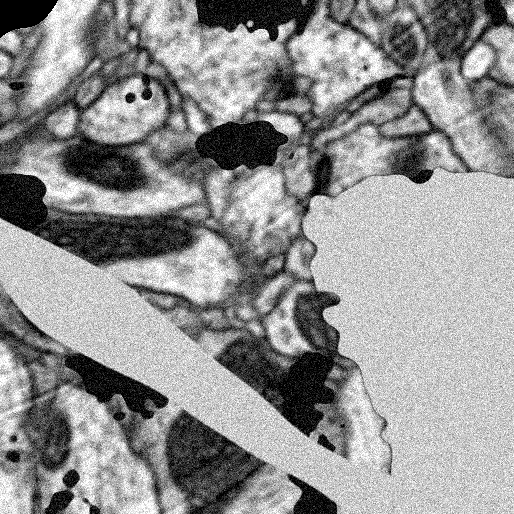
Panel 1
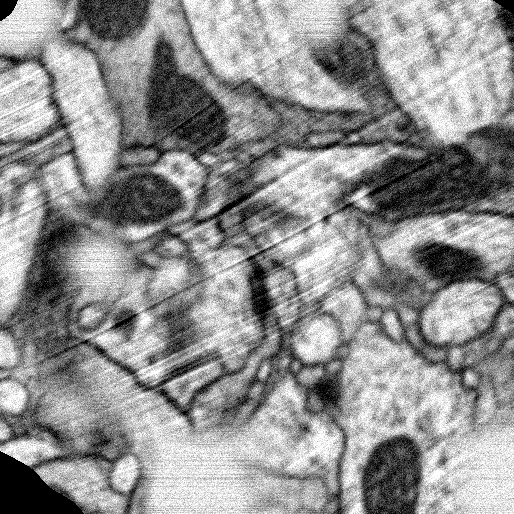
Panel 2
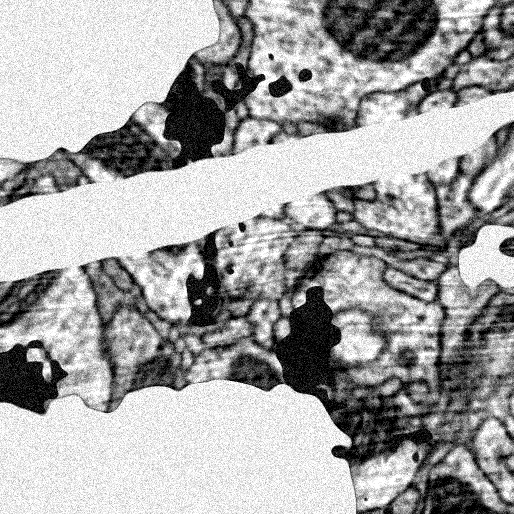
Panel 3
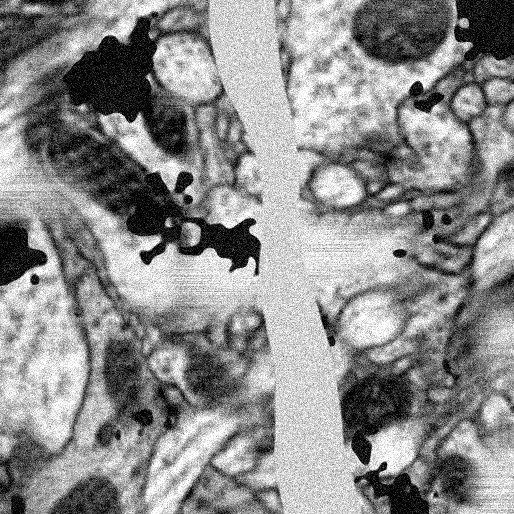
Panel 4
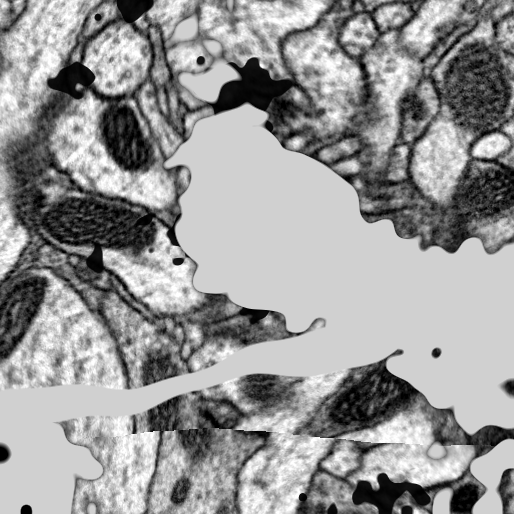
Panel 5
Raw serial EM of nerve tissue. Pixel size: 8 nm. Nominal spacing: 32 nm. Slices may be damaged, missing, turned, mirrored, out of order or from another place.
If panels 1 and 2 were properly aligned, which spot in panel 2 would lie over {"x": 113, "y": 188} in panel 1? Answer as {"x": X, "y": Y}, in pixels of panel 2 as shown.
{"x": 438, "y": 244}

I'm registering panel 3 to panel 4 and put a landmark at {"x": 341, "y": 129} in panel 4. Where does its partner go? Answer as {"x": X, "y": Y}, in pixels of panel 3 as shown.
{"x": 300, "y": 106}

